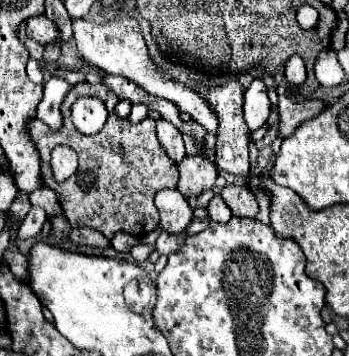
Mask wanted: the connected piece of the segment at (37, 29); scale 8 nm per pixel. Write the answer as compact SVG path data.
M34 16L26 20L26 36L36 40L38 44L48 44L58 38L58 28L46 16Z

